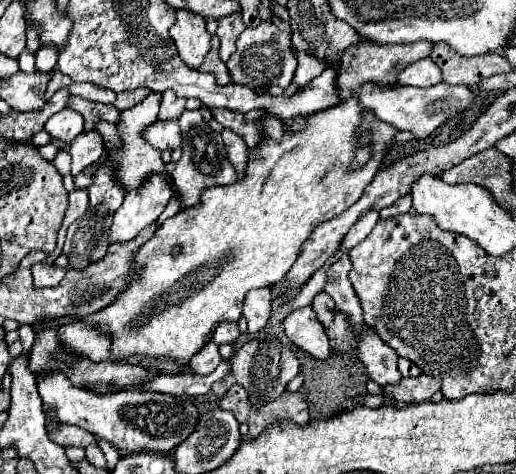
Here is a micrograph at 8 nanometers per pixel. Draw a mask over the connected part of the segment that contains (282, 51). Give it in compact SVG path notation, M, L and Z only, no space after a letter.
M273 19L271 23L261 23L255 29L245 29L237 39L237 51L227 61L233 83L247 85L251 89L279 85L287 89L293 81L297 67L297 53L291 45L291 25L283 19Z

